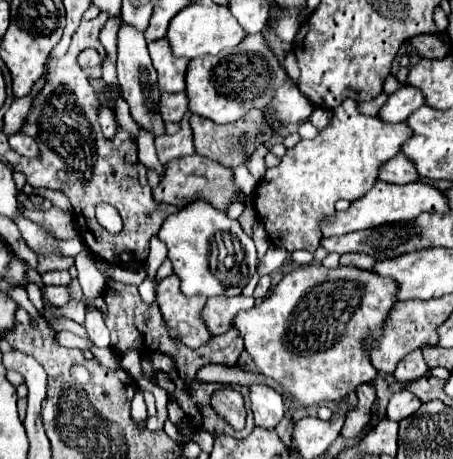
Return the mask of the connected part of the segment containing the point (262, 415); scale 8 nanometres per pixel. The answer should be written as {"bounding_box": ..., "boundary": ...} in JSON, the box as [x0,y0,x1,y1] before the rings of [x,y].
{"bounding_box":[250,386,284,430],"boundary":[[[250,386],[250,408],[256,418],[256,426],[266,430],[274,430],[284,418],[284,400],[268,386]]]}

